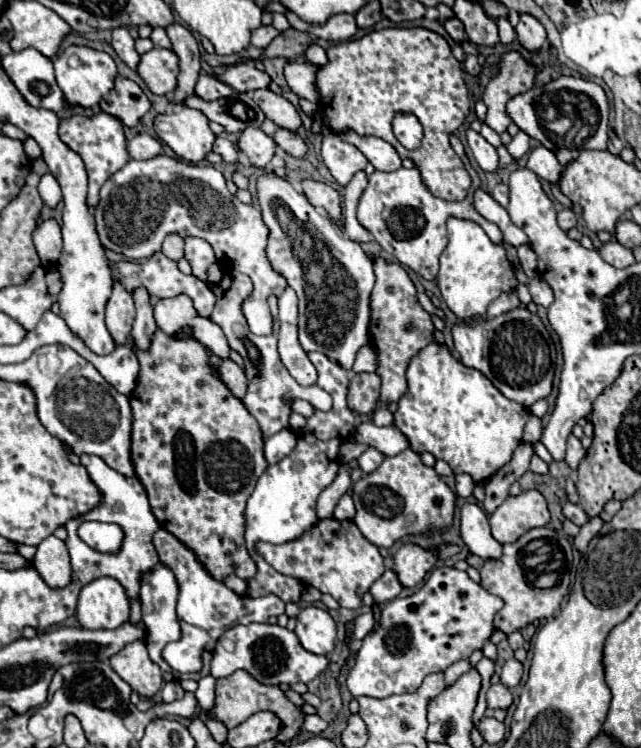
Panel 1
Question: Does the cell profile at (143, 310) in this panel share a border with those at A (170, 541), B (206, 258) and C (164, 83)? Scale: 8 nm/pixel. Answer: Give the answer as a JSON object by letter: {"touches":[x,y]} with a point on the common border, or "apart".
{"A":"apart","B":"apart","C":"apart"}

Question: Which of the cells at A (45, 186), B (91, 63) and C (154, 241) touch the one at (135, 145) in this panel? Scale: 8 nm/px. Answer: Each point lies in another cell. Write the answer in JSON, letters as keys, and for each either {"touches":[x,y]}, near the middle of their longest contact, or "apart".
{"A":"apart","B":"apart","C":{"touches":[147,159]}}

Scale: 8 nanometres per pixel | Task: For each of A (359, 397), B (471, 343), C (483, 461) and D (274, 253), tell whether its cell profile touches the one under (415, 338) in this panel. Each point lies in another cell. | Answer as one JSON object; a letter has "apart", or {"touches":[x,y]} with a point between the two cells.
{"A":{"touches":[379,386]},"B":"apart","C":{"touches":[406,370]},"D":{"touches":[369,300]}}

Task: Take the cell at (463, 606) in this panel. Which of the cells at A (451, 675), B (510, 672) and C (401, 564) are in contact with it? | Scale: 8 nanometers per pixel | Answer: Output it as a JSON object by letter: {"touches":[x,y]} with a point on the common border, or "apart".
{"A":{"touches":[454,662]},"B":"apart","C":{"touches":[423,581]}}

